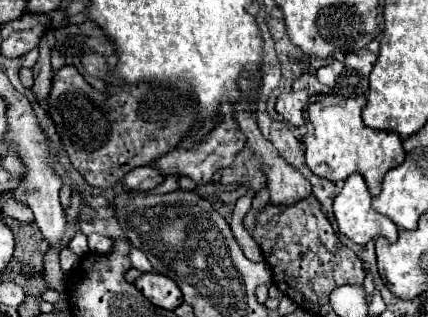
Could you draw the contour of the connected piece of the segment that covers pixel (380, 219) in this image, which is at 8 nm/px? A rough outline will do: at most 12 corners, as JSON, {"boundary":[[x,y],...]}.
{"boundary":[[351,174],[335,196],[339,232],[355,244],[399,228],[371,208],[361,174]]}

